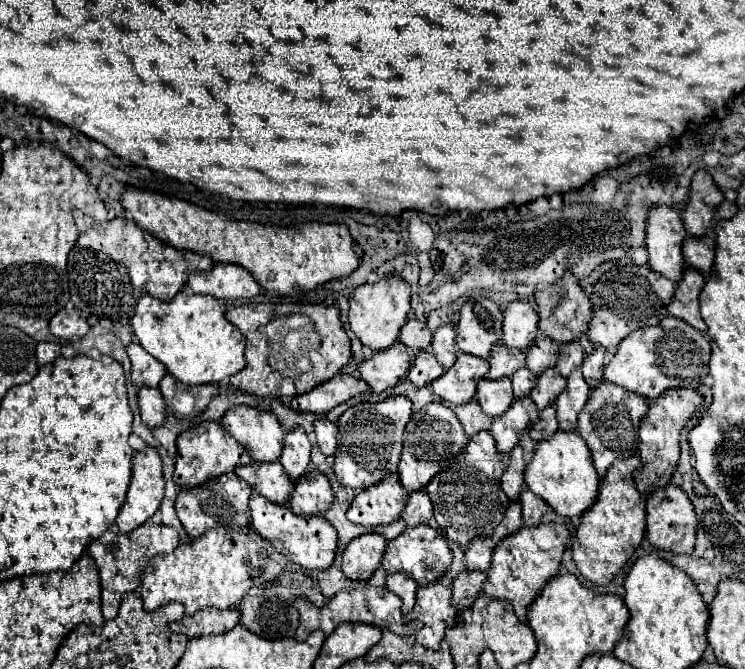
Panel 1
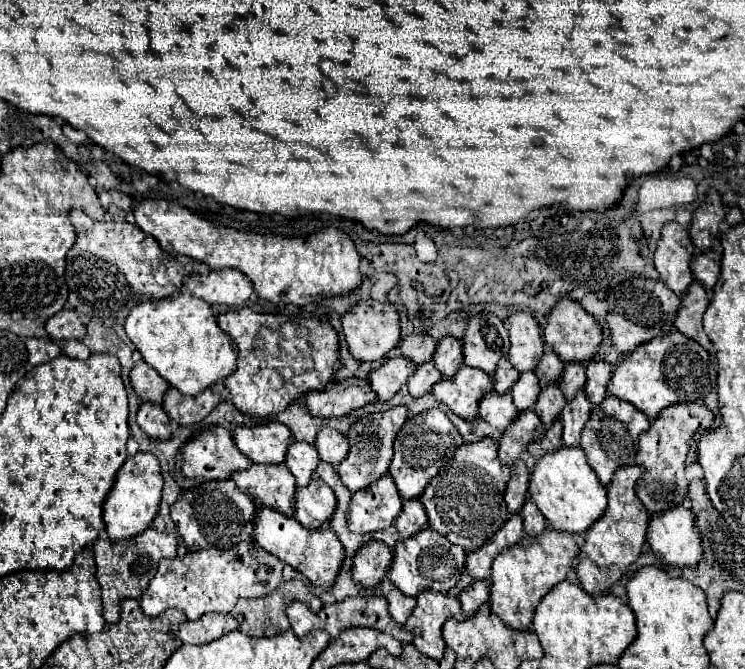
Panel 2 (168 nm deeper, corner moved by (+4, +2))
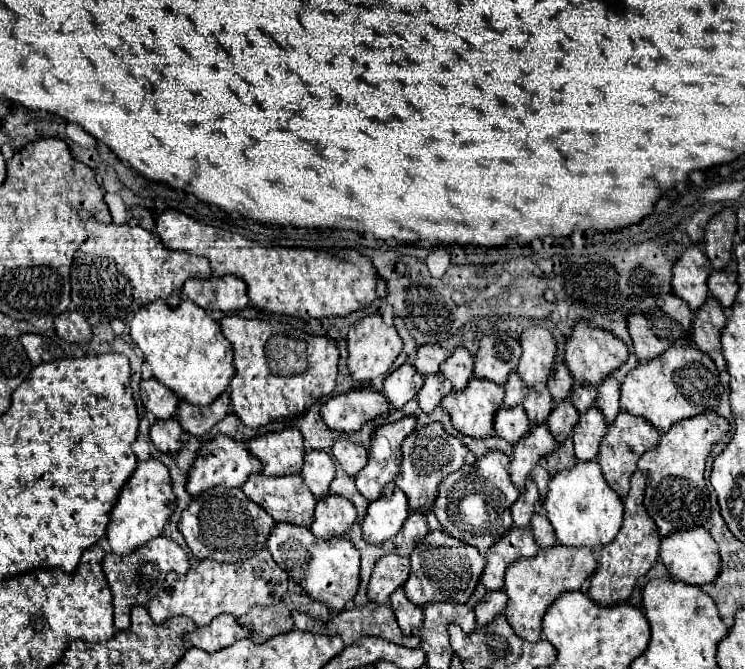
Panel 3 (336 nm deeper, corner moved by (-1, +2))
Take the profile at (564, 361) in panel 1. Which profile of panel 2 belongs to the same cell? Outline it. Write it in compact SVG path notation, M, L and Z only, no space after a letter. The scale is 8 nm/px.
M580 361L566 363L558 385L560 385L564 397L572 399L572 395L576 395L576 391L582 389L582 385L584 385L584 365Z

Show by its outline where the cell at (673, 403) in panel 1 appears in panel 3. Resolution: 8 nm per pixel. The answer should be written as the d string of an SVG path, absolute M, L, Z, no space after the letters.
M717 413L697 415L697 419L685 419L685 423L677 423L673 431L661 435L661 443L657 449L647 451L637 469L647 471L647 489L645 489L645 509L651 519L657 523L659 533L669 537L677 531L685 531L691 527L709 529L711 521L711 503L709 491L705 487L705 463L713 449L713 445L729 431L729 421Z

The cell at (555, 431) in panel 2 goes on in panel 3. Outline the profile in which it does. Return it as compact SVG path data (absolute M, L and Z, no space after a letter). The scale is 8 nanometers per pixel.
M567 439L565 443L559 445L557 451L553 451L553 455L547 455L545 459L541 459L541 467L545 467L549 473L559 473L563 469L571 469L573 463L577 463L575 453L573 453L573 441Z

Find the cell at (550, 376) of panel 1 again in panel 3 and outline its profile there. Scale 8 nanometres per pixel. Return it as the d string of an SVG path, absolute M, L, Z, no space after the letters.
M559 403L555 405L555 411L549 415L549 431L553 433L553 437L563 443L571 433L573 433L573 427L577 425L579 421L579 413L577 409L573 407L573 403Z

